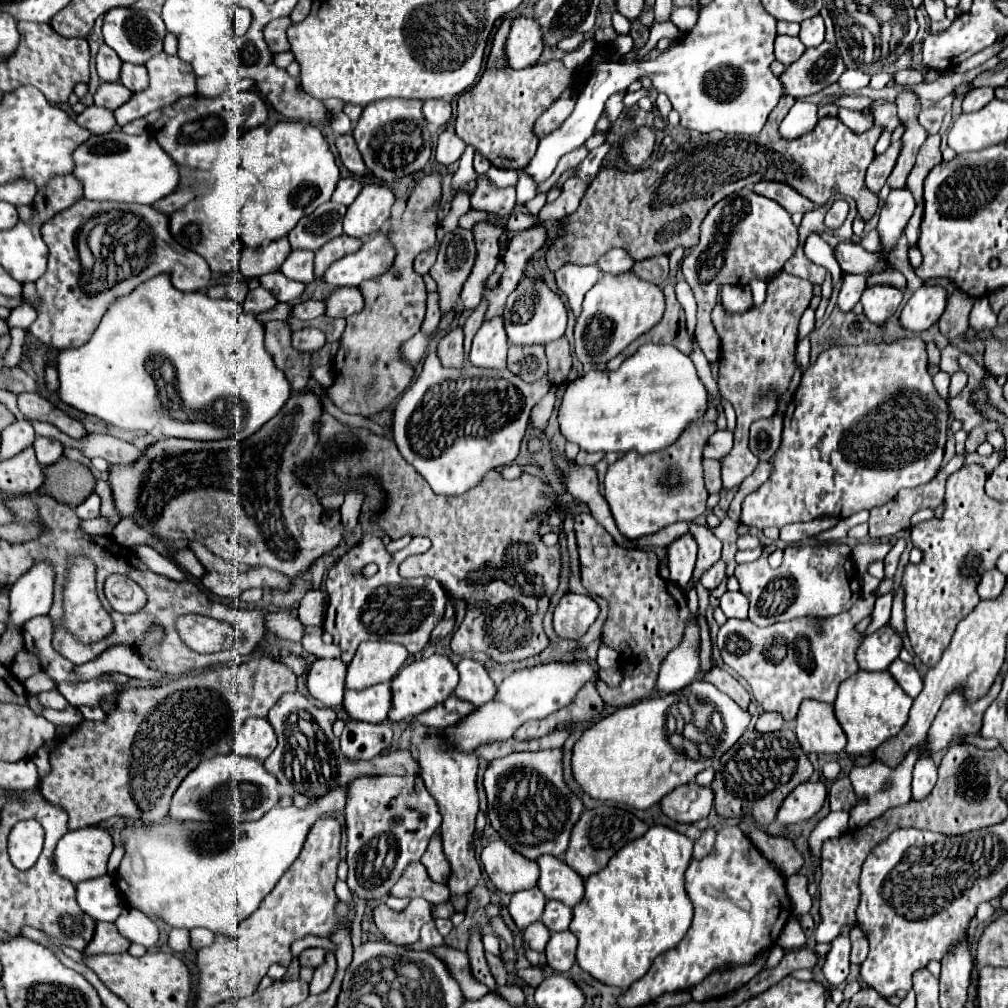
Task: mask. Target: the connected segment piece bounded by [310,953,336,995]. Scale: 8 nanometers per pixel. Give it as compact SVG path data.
M326 953L326 963L314 971L314 979L310 983L310 993L312 995L324 993L330 987L334 973L336 973L336 957L332 953Z

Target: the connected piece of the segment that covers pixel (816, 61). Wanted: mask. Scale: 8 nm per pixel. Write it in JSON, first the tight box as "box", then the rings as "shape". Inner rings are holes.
{"box":[780,41,846,97],"shape":[[[824,41],[820,47],[806,49],[806,53],[794,61],[780,77],[784,95],[806,97],[822,91],[824,87],[836,83],[846,71],[836,45]]]}

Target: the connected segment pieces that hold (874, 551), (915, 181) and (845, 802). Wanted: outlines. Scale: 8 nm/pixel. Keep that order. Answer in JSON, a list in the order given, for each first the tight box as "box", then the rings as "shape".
[{"box":[852,541,890,573],"shape":[[[870,541],[870,543],[860,543],[852,549],[852,561],[854,561],[854,567],[864,573],[868,569],[868,565],[876,559],[884,559],[884,555],[890,551],[890,545],[888,543],[876,543],[876,541]]]},{"box":[906,135,942,205],"shape":[[[930,135],[926,139],[926,143],[922,145],[920,153],[918,153],[918,161],[912,169],[912,173],[908,175],[908,183],[906,187],[910,187],[914,201],[920,205],[922,203],[922,183],[926,179],[926,175],[930,173],[930,169],[934,165],[938,165],[942,161],[942,153],[940,153],[940,135]]]},{"box":[828,777,856,811],"shape":[[[838,777],[828,793],[832,811],[850,811],[856,805],[856,795],[848,777]]]}]

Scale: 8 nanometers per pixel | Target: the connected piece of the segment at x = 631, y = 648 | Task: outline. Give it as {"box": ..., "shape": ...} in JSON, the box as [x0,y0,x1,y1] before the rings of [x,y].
{"box":[574,513,688,707],"shape":[[[590,513],[576,515],[574,531],[582,585],[586,591],[604,597],[610,607],[600,639],[620,653],[620,665],[624,671],[624,681],[618,687],[606,687],[598,681],[598,693],[608,705],[624,707],[652,695],[656,667],[660,667],[660,659],[680,643],[680,631],[684,631],[684,623],[688,621],[686,595],[678,585],[664,581],[658,575],[660,561],[656,553],[616,545],[608,531],[604,531]]]}

